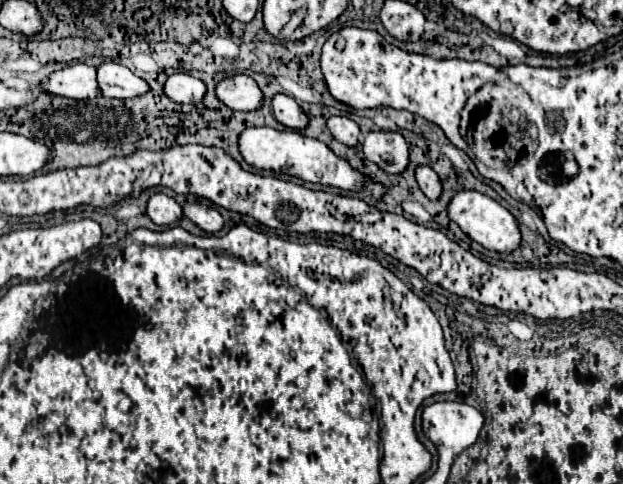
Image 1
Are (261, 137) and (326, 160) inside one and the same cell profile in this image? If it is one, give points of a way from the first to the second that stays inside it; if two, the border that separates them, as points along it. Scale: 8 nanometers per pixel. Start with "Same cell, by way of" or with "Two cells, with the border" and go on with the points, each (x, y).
Same cell, by way of (297, 150)

